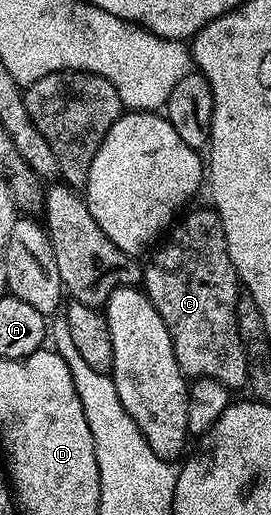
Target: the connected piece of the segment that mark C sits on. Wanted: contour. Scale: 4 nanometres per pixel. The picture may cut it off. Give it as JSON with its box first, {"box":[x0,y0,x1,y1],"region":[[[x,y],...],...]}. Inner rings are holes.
{"box":[144,206,250,390],"region":[[[206,206],[189,212],[173,225],[172,231],[165,237],[166,245],[151,258],[150,265],[145,265],[144,291],[156,306],[160,318],[164,318],[164,326],[168,326],[176,362],[185,376],[215,380],[231,390],[245,389],[250,365],[246,363],[246,347],[238,329],[240,281],[228,254],[228,242],[224,238],[222,223],[213,207]]]}

